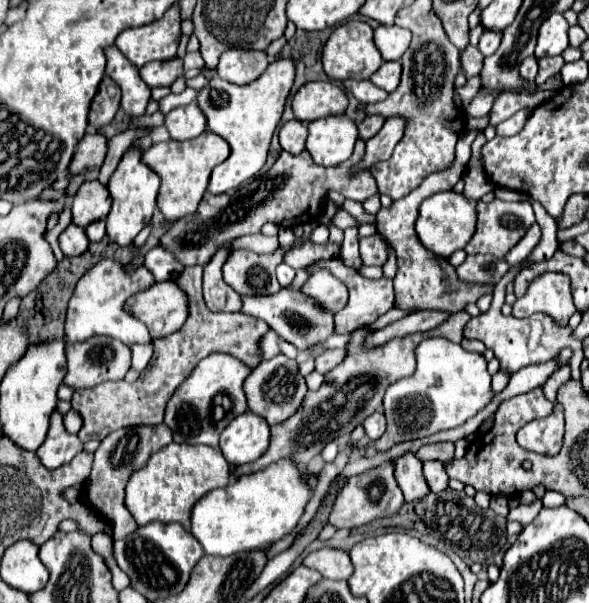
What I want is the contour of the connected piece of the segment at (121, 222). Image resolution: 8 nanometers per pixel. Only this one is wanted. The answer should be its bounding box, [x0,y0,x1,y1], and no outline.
[106,148,160,246]

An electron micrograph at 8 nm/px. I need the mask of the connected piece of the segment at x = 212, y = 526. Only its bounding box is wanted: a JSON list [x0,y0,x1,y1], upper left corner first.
[190,460,312,556]

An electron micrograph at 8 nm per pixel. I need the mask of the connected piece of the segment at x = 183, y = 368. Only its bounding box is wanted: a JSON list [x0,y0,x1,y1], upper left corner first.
[70,266,268,442]

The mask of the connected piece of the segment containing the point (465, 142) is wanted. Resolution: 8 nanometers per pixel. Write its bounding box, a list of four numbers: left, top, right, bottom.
[376,130,494,312]

